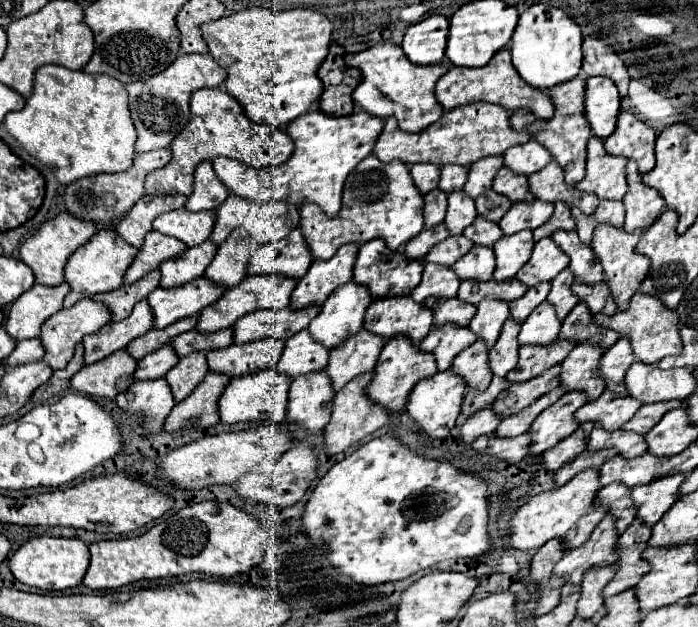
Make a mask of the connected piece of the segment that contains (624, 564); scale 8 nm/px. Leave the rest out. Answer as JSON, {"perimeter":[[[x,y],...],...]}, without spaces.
{"perimeter":[[[633,521],[625,533],[619,537],[617,547],[615,547],[615,555],[617,559],[617,573],[615,577],[605,585],[605,589],[601,591],[603,597],[611,597],[611,595],[619,595],[625,589],[631,589],[633,585],[637,585],[637,581],[641,579],[641,575],[645,575],[645,571],[649,571],[649,563],[641,559],[641,551],[645,549],[645,541],[649,539],[651,529],[645,529],[641,525],[641,521]]]}

